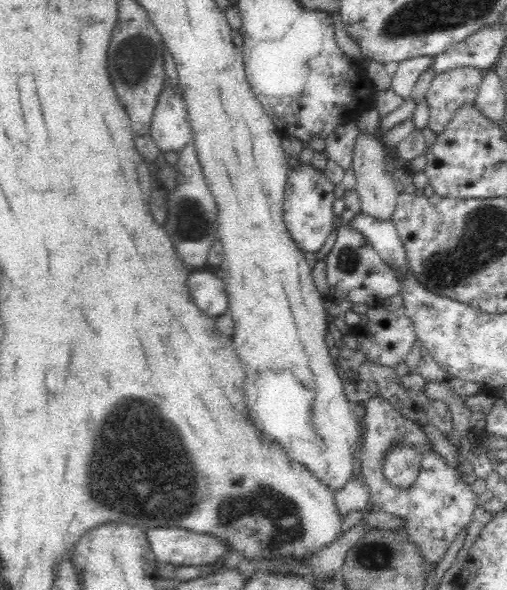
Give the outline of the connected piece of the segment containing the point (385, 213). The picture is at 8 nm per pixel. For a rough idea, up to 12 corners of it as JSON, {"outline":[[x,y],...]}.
{"outline":[[358,127],[353,149],[360,212],[390,220],[397,197],[379,133]]}

